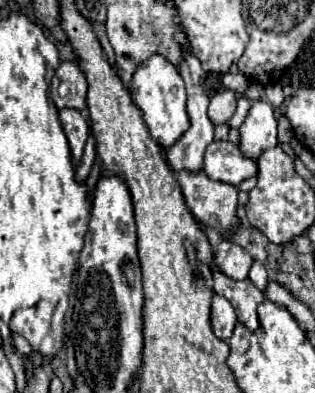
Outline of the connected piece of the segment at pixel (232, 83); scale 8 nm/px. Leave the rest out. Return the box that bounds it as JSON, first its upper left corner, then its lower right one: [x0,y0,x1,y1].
[222,73,250,95]

